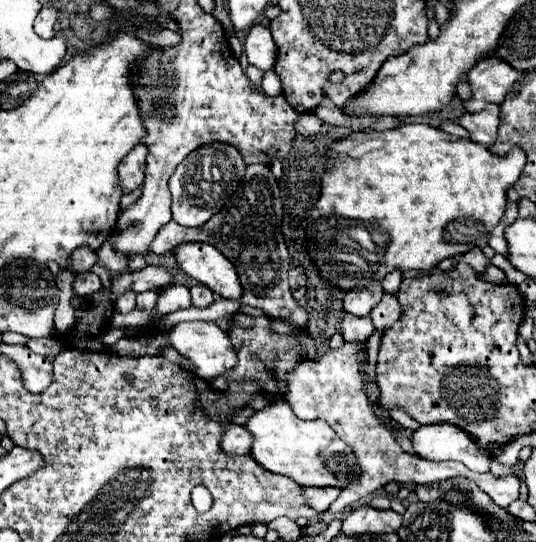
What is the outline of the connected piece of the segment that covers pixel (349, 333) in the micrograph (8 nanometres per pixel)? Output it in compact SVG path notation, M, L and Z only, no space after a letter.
M344 313L340 333L346 343L362 345L364 341L368 341L372 331L374 331L374 325L370 317L352 317L352 313Z

